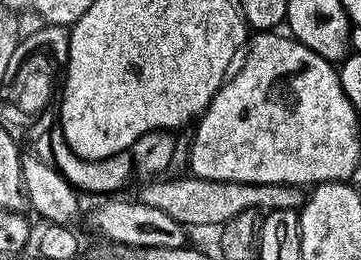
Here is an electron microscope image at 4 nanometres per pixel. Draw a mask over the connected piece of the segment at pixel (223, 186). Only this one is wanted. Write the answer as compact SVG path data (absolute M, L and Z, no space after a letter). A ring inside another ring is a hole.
M186 176L187 178L162 177L160 180L146 181L139 194L139 201L148 207L159 208L186 228L193 225L217 224L224 226L225 222L235 218L247 209L262 212L270 210L300 211L305 205L306 191L300 186L289 186L286 183L233 183L231 180L207 180Z

